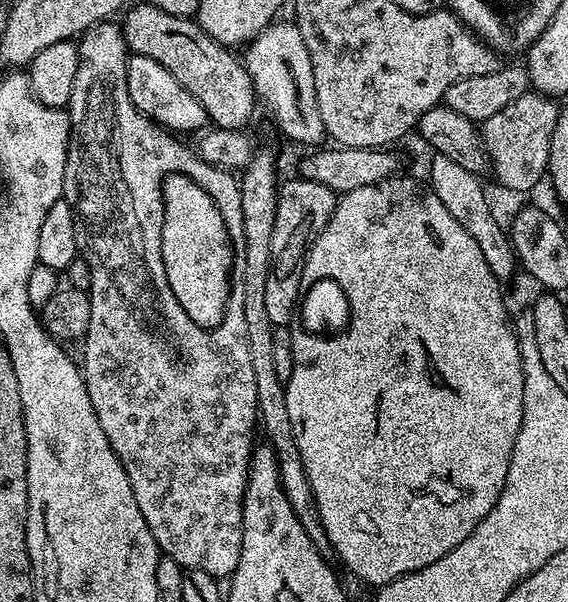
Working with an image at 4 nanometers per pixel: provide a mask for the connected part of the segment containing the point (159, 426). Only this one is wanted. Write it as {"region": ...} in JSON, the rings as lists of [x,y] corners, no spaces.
{"region":[[[116,21],[98,22],[91,30],[85,31],[77,46],[77,71],[75,86],[71,88],[71,100],[67,107],[71,133],[69,151],[65,165],[64,201],[73,210],[73,219],[77,229],[77,248],[80,257],[85,258],[84,265],[89,271],[89,303],[91,304],[91,324],[87,328],[83,345],[85,345],[85,362],[83,373],[87,384],[87,396],[91,396],[91,404],[95,408],[95,416],[99,416],[99,424],[103,432],[107,432],[107,440],[119,456],[123,468],[127,472],[127,480],[131,480],[131,492],[135,492],[135,504],[139,504],[139,512],[143,512],[143,520],[147,520],[147,528],[151,528],[151,536],[155,536],[157,549],[164,557],[178,562],[186,571],[201,569],[213,578],[225,580],[232,575],[239,564],[239,556],[243,548],[243,504],[245,489],[249,483],[249,472],[253,460],[253,429],[258,429],[259,417],[256,398],[255,371],[251,364],[254,347],[249,345],[247,336],[247,320],[243,320],[243,300],[229,310],[229,322],[218,326],[221,334],[201,334],[201,326],[193,326],[181,310],[177,310],[177,302],[173,302],[173,294],[169,294],[169,286],[165,286],[165,274],[161,274],[161,258],[157,258],[157,234],[163,234],[163,198],[157,198],[157,178],[161,178],[165,170],[184,170],[193,174],[201,182],[202,188],[210,192],[217,190],[236,191],[238,179],[230,171],[212,166],[197,157],[181,142],[176,142],[172,133],[166,132],[153,119],[139,113],[131,96],[127,92],[127,64],[131,54],[125,44],[125,36]]]}

